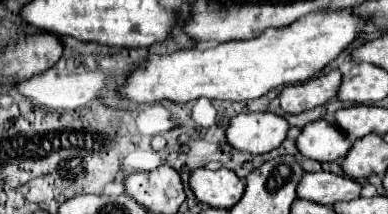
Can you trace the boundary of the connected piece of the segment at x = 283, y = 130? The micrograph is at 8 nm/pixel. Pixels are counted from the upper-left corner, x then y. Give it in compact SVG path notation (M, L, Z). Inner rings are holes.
M241 113L227 127L227 141L247 153L267 153L277 149L289 131L289 121L275 113Z

